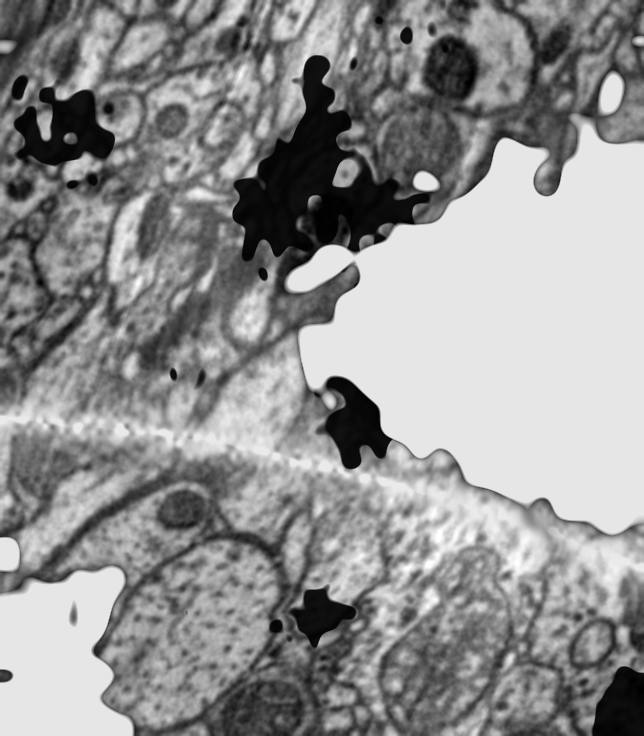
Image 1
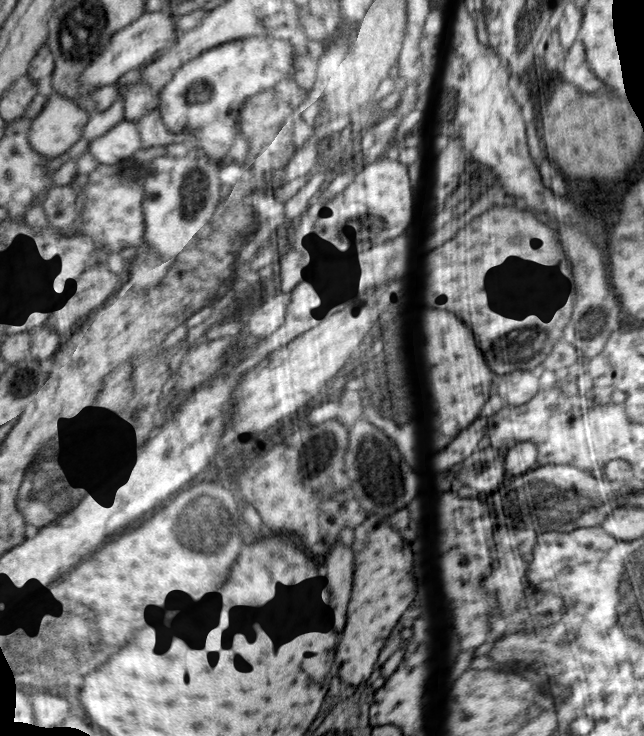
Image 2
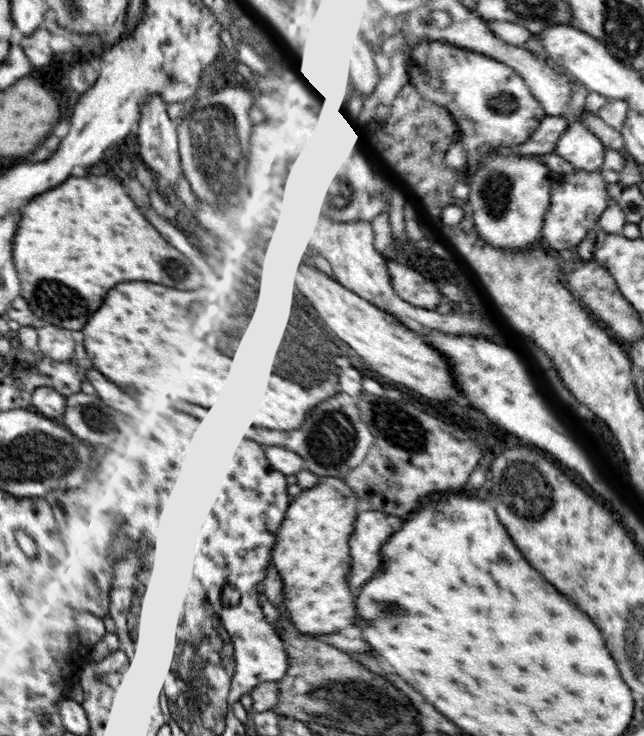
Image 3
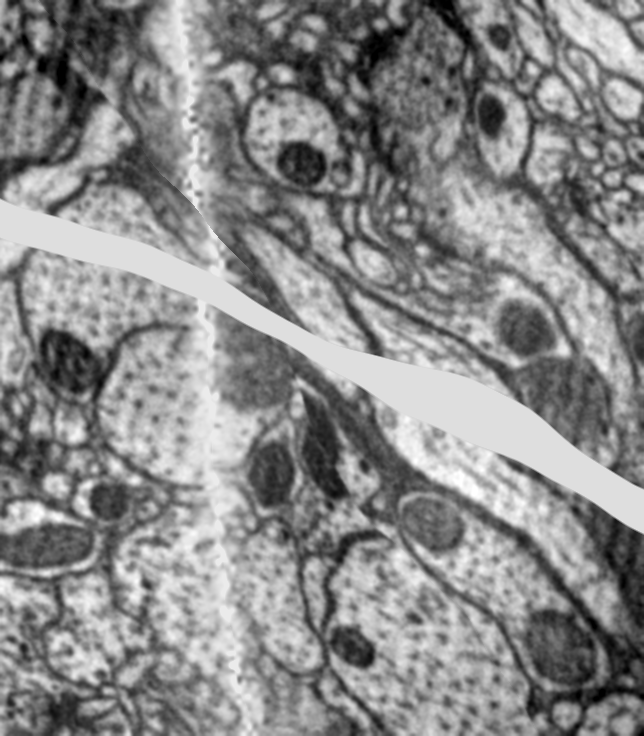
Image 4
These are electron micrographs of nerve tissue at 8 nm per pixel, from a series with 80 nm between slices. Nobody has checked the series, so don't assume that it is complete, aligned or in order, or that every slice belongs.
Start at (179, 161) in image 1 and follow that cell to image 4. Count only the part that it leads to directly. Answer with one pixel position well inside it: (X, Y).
(476, 7)

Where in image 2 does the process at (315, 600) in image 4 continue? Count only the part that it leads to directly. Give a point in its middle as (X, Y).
(339, 575)

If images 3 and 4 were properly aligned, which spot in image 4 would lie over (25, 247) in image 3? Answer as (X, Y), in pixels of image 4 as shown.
(36, 295)

